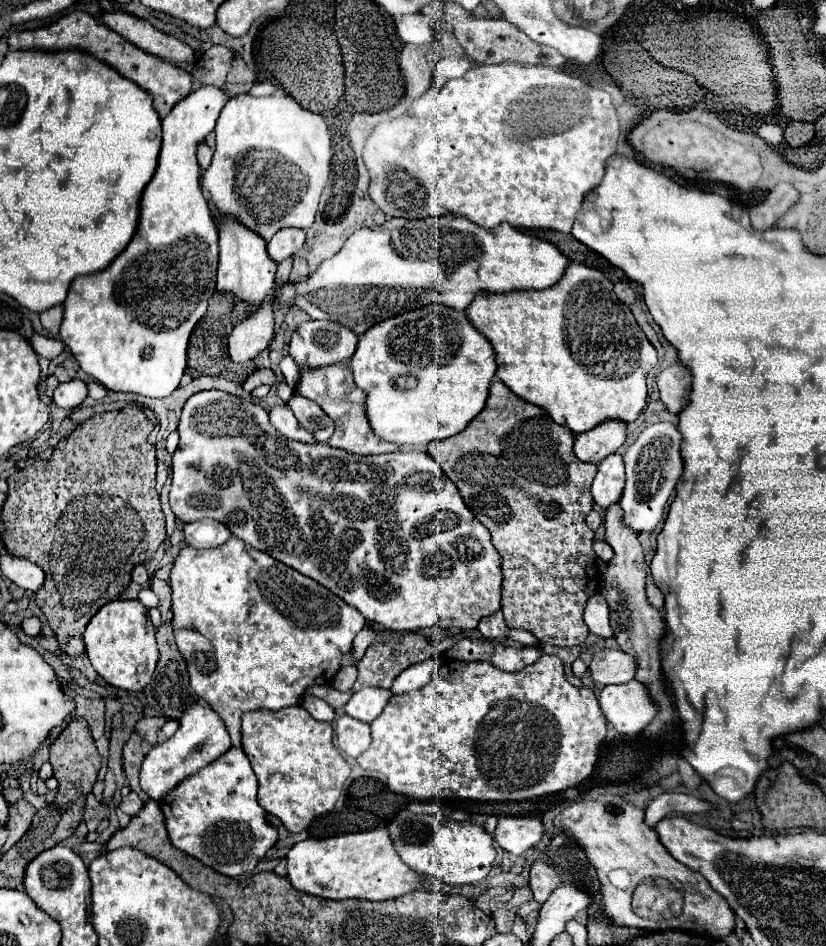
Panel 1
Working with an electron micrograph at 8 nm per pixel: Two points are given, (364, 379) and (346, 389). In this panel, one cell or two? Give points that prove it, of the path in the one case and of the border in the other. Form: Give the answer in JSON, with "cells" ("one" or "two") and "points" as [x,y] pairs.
{"cells":"two","points":[[350,362],[354,384],[365,392],[365,415],[367,416],[370,428],[372,428],[372,432],[376,436]]}

